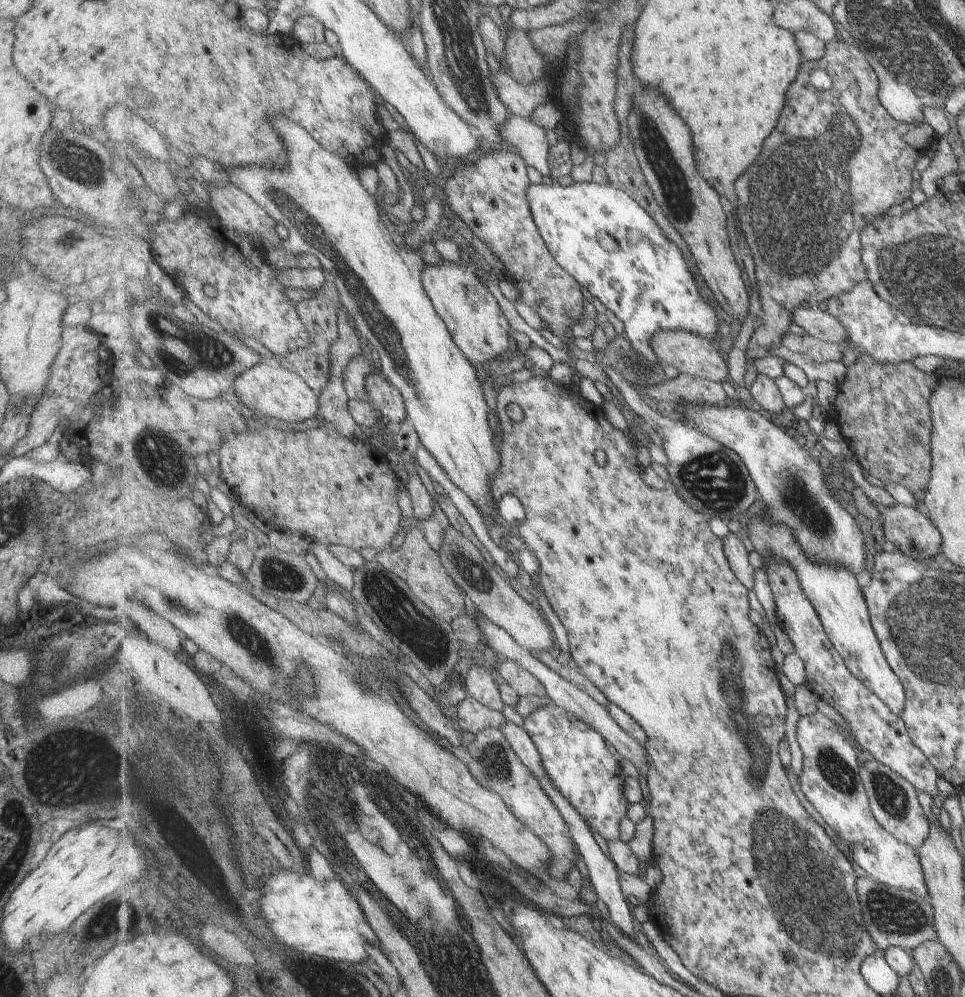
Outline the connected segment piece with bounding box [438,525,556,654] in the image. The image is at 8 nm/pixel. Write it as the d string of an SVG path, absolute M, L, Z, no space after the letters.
M449 525L443 535L438 555L447 572L462 587L463 592L491 621L512 634L526 649L531 648L541 652L549 648L555 654L556 642L550 624L545 620L534 600L521 598L517 590L511 586L511 582L505 576L501 576L501 572L485 560L481 550L463 532Z

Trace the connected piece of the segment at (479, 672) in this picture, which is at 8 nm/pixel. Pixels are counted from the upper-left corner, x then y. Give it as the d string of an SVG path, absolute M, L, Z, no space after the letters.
M476 661L471 665L465 678L468 692L492 709L503 710L503 698L493 674Z

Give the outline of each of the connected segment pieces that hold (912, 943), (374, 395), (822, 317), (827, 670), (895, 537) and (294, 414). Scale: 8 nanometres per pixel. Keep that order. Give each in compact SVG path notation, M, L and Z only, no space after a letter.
M869 876L859 877L856 887L862 905L861 920L866 922L870 937L878 944L881 954L887 947L899 947L906 952L912 951L922 942L936 938L929 896L922 899L912 892L873 881Z
M372 371L366 378L369 400L380 410L393 427L405 420L408 408L401 391L386 377L381 378L381 371Z
M814 305L795 307L789 316L789 322L794 322L802 328L807 335L821 339L822 341L840 344L844 341L845 331L838 322L829 316L827 312L817 309Z
M772 559L768 572L771 578L770 586L775 589L775 607L783 606L776 614L777 624L787 634L794 653L802 660L806 674L805 686L845 719L855 737L856 745L861 750L867 750L873 760L884 764L910 782L917 793L926 792L934 799L939 794L940 780L934 765L914 745L902 719L847 670L841 655L826 637L818 613L809 599L805 598L791 567L778 559Z
M897 503L880 513L885 539L897 550L919 562L940 553L940 534L923 513Z
M261 363L241 373L232 388L238 396L239 406L246 406L253 416L279 419L287 424L298 424L319 413L319 394L303 380L300 373L275 363Z

